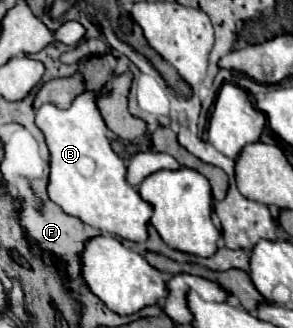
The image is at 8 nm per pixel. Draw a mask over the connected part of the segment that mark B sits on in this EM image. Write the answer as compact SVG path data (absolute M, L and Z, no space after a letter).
M85 92L73 100L69 108L57 108L53 104L43 104L37 110L35 124L43 132L47 146L49 146L49 184L47 184L47 194L49 198L61 206L61 210L69 216L75 216L101 232L109 232L117 238L125 238L131 242L143 242L147 240L147 222L151 218L151 206L139 196L139 192L127 184L125 180L125 164L123 160L111 150L111 144L107 140L107 126L95 106L95 96L93 92Z

